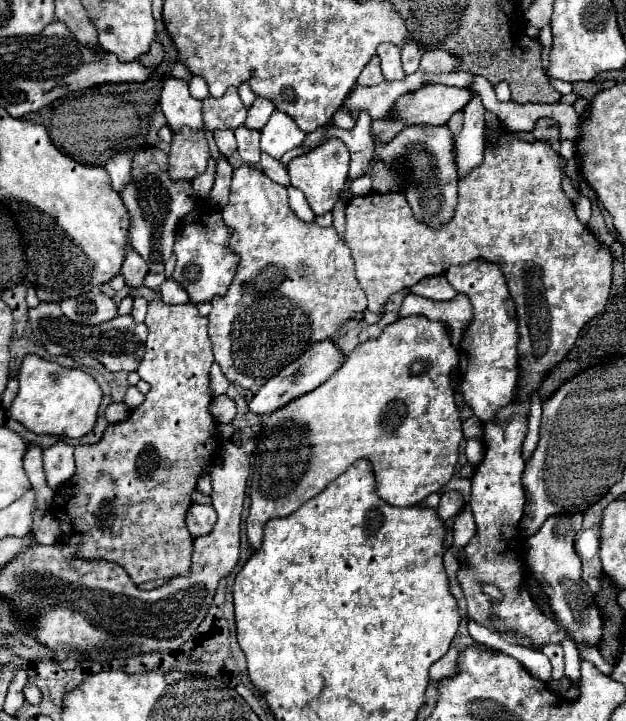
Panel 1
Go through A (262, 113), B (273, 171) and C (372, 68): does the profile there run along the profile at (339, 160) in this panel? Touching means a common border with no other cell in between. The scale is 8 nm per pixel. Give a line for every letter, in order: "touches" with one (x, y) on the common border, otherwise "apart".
A: apart
B: touches (288, 175)
C: apart

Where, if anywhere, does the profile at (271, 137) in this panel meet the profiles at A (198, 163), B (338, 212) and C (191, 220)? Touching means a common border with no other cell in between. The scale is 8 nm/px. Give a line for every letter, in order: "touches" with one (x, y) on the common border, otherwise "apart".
A: apart
B: apart
C: apart

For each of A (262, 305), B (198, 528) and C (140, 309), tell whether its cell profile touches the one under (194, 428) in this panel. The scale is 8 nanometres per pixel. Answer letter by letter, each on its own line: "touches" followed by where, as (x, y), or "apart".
A: touches (209, 339)
B: touches (186, 524)
C: touches (146, 312)

